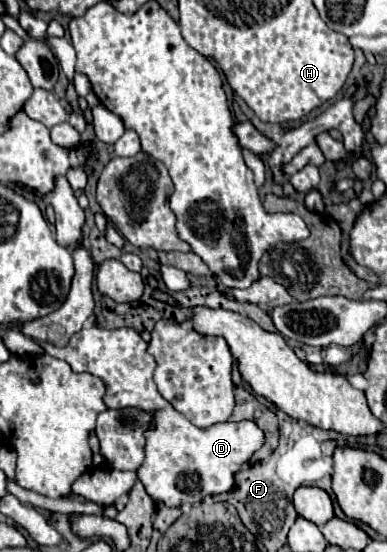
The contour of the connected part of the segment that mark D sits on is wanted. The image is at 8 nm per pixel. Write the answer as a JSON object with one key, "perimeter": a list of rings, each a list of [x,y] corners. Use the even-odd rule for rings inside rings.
{"perimeter":[[[85,327],[79,333],[75,333],[65,347],[55,347],[49,343],[41,343],[45,353],[63,359],[71,365],[77,373],[91,373],[99,379],[103,379],[107,391],[105,391],[105,405],[109,409],[123,409],[123,407],[135,407],[151,415],[151,429],[145,431],[145,461],[137,469],[139,481],[145,485],[145,491],[153,501],[161,501],[167,507],[183,507],[201,503],[209,495],[219,495],[235,485],[235,469],[241,467],[245,461],[251,459],[255,451],[259,451],[265,445],[265,433],[259,429],[255,421],[223,421],[217,425],[211,425],[209,429],[197,429],[185,415],[177,413],[169,401],[161,397],[153,383],[153,371],[155,371],[155,359],[147,353],[147,343],[141,339],[141,335],[135,329],[121,327],[121,329],[103,329],[103,327]]]}

